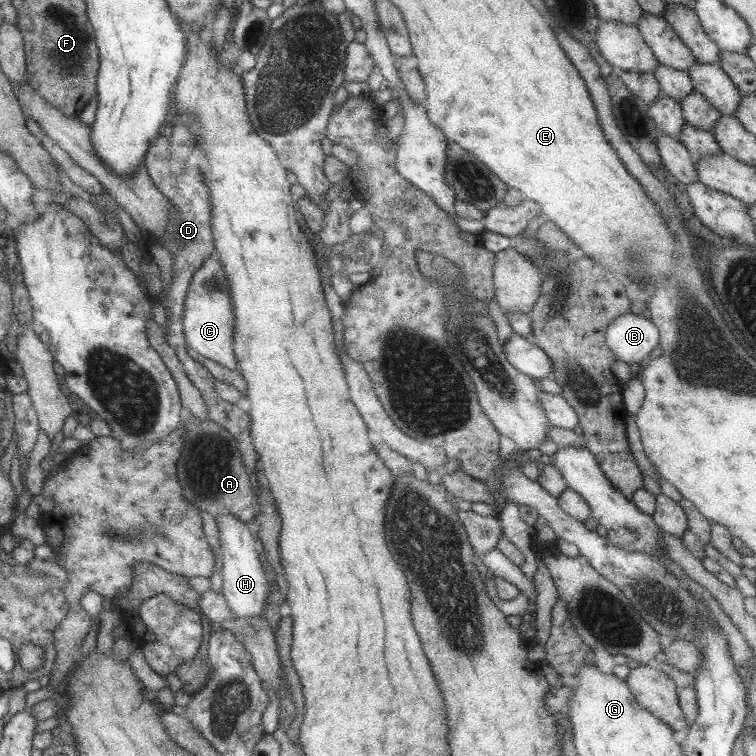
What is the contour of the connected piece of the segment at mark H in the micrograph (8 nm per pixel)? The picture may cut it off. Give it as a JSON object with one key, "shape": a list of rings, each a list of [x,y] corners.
{"shape":[[[219,513],[215,518],[217,538],[222,556],[222,587],[227,606],[233,611],[234,619],[247,619],[261,615],[268,596],[269,585],[257,552],[257,538],[252,536],[242,520],[227,513]]]}

